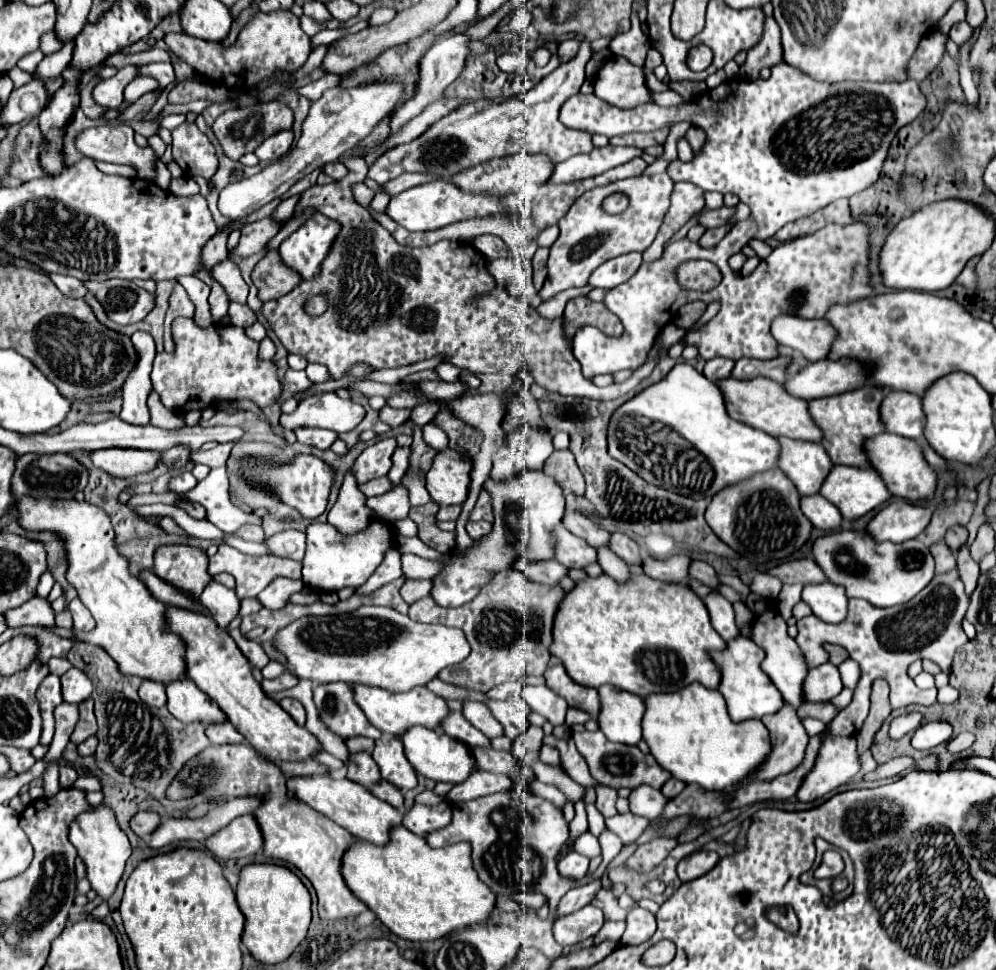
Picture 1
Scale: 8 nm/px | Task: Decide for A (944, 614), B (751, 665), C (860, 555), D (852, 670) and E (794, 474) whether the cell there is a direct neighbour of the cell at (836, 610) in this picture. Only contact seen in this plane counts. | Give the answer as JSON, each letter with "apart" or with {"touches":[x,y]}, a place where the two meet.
{"A":{"touches":[831,622]},"B":"apart","C":{"touches":[839,585]},"D":"apart","E":"apart"}

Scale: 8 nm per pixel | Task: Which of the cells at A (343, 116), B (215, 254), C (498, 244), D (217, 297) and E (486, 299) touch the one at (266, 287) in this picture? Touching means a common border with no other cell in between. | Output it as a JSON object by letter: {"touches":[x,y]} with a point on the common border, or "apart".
{"A":"apart","B":"apart","C":"apart","D":"apart","E":{"touches":[285,294]}}

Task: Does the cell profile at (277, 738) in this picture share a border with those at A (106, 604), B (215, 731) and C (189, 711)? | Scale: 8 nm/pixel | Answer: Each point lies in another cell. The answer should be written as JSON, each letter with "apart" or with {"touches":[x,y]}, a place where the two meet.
{"A":{"touches":[178,638]},"B":{"touches":[237,729]},"C":{"touches":[207,695]}}

